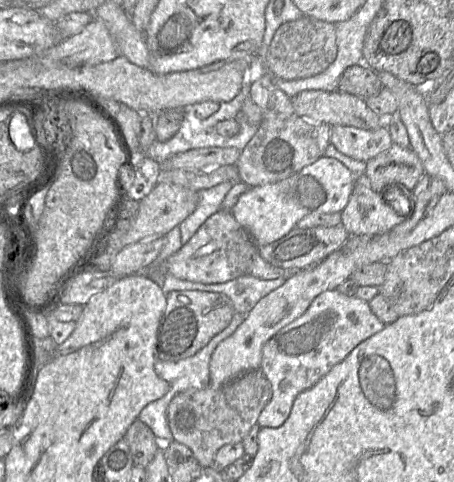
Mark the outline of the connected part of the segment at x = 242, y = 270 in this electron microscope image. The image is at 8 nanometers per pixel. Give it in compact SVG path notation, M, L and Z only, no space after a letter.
M220 209L211 215L182 247L165 261L165 274L203 284L225 283L250 274L257 246L231 211Z

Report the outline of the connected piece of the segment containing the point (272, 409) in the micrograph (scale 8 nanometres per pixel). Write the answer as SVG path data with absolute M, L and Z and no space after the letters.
M337 289L318 295L302 316L282 328L263 346L260 368L271 384L272 397L258 417L260 427L281 426L289 417L294 400L301 392L314 386L358 344L380 332L385 326L372 312L369 302L357 296L346 296Z

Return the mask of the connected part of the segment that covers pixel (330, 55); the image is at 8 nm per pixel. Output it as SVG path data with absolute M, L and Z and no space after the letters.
M303 15L297 20L282 24L266 51L266 72L276 79L308 78L326 70L337 57L335 24Z

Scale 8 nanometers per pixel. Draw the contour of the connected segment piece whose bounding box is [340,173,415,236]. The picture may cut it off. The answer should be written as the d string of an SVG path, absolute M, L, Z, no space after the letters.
M364 173L355 175L355 185L349 202L345 209L340 212L341 224L350 235L376 236L388 233L413 213L415 207L412 209L411 204L410 212L405 212L405 214L400 212L400 209L406 211L403 208L408 207L407 202L414 202L414 197L402 198L403 195L406 195L403 188L397 189L396 194L390 197L389 200L386 195L383 196L382 194L383 192L378 193L371 188L370 181Z

